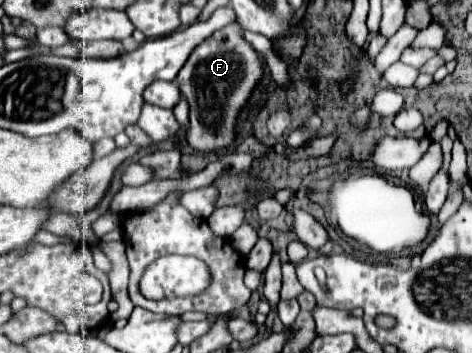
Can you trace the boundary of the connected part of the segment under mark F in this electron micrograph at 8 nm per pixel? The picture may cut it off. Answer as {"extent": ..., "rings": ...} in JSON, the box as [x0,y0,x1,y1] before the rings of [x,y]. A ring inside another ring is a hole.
{"extent":[178,23,260,151],"rings":[[[236,23],[226,25],[224,29],[218,29],[216,33],[206,37],[178,73],[180,91],[190,105],[186,143],[200,151],[216,151],[232,145],[238,111],[250,97],[260,77],[260,59],[252,45],[244,41],[242,31]]]}

